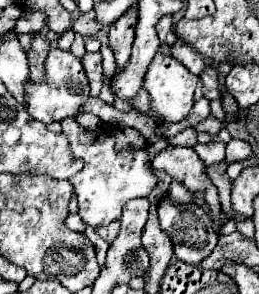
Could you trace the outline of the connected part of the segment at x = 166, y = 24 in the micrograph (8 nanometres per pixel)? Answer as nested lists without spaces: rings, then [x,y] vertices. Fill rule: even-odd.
[[[162,17],[160,21],[158,21],[158,25],[156,25],[156,31],[158,31],[158,39],[160,39],[160,43],[162,45],[166,45],[166,47],[172,47],[174,43],[176,43],[176,33],[174,33],[174,29],[172,29],[172,17]]]

